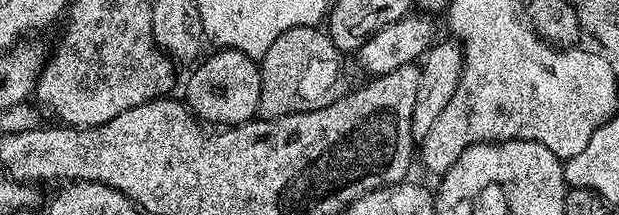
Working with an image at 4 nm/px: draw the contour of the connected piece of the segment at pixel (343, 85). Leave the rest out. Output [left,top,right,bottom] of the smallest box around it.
[257,25,351,119]

